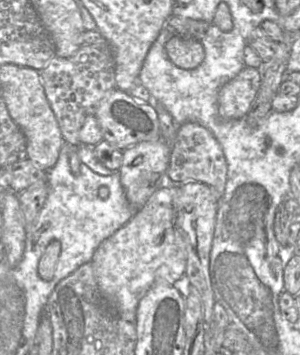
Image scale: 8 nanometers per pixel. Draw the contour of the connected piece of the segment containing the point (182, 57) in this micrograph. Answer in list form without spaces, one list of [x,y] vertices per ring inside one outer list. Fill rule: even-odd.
[[[174,35],[166,42],[166,52],[171,62],[181,69],[194,69],[204,60],[205,52],[200,41]]]

